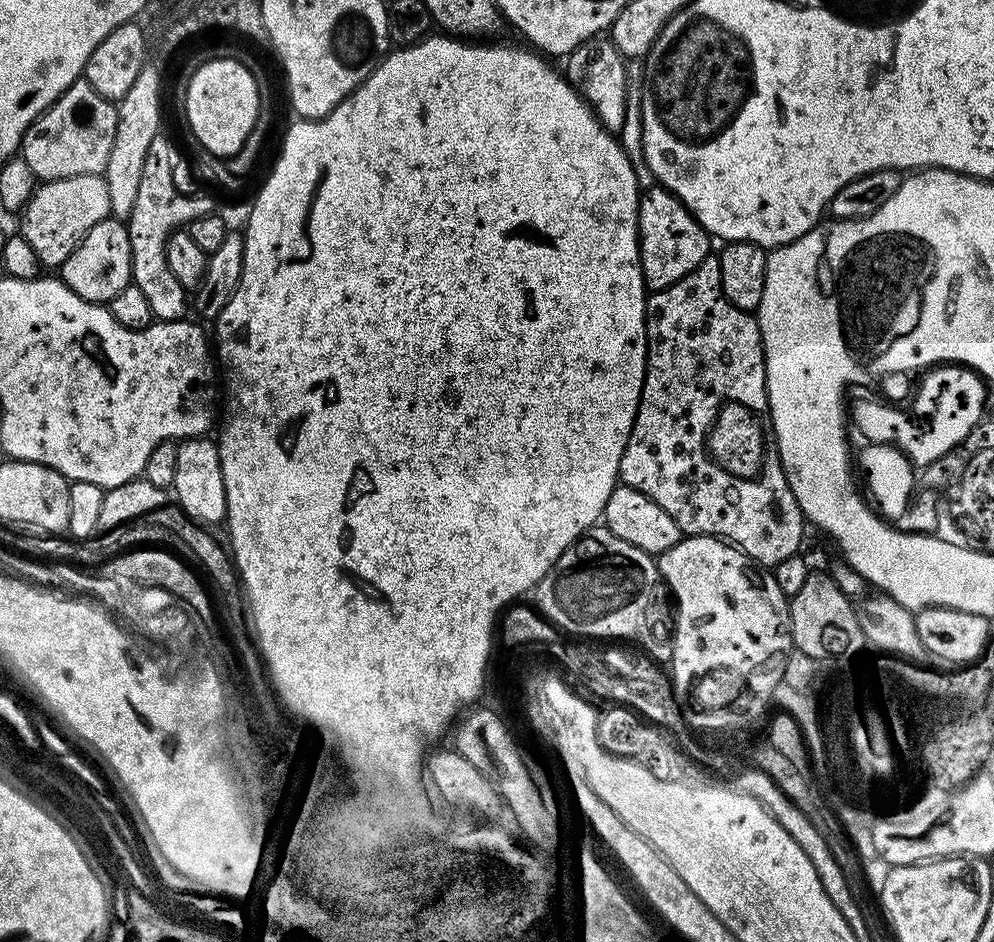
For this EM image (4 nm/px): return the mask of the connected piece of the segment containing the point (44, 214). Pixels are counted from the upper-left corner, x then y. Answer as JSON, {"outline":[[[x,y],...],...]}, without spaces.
{"outline":[[[78,174],[74,178],[45,180],[33,187],[32,196],[25,202],[19,217],[19,235],[30,242],[30,250],[40,259],[41,265],[48,270],[59,269],[70,258],[72,251],[80,245],[82,238],[98,222],[112,216],[110,195],[105,177],[100,174]]]}

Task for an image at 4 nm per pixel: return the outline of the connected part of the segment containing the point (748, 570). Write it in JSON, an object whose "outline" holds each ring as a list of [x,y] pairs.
{"outline":[[[684,536],[673,546],[670,550],[666,550],[662,555],[658,558],[658,572],[662,577],[663,583],[664,580],[666,583],[672,587],[672,592],[676,595],[676,633],[671,633],[670,636],[670,651],[672,650],[672,668],[670,667],[670,679],[676,690],[682,690],[685,688],[685,685],[690,683],[692,680],[699,680],[701,678],[707,677],[710,673],[713,673],[715,670],[720,670],[716,668],[732,668],[728,670],[735,670],[737,673],[743,674],[749,670],[756,670],[757,667],[760,667],[760,670],[764,670],[768,664],[768,660],[772,660],[775,656],[783,657],[785,654],[792,652],[792,631],[790,630],[790,622],[788,621],[788,605],[790,603],[789,597],[786,597],[782,594],[782,590],[778,590],[778,582],[776,581],[775,575],[771,571],[761,570],[753,561],[749,560],[747,556],[744,555],[743,552],[740,551],[739,548],[736,547],[735,544],[729,544],[727,540],[716,540],[712,536]]]}

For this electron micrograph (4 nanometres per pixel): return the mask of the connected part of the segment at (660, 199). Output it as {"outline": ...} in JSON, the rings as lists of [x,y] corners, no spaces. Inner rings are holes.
{"outline":[[[655,186],[640,197],[638,230],[640,231],[640,261],[645,289],[657,292],[678,278],[686,278],[713,251],[708,231],[692,217],[677,196],[663,186]]]}

